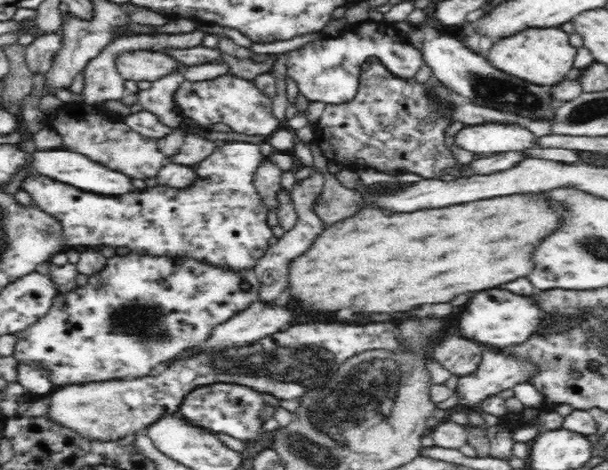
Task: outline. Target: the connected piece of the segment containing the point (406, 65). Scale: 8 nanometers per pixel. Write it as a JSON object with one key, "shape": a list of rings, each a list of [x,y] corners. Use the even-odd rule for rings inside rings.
{"shape":[[[362,22],[353,31],[345,33],[344,36],[345,38],[325,37],[314,40],[288,53],[285,62],[285,66],[287,66],[286,76],[295,79],[300,93],[305,93],[310,101],[317,100],[317,102],[325,102],[325,104],[341,104],[351,100],[358,92],[362,64],[369,58],[379,59],[387,69],[401,78],[413,78],[421,70],[421,66],[426,64],[422,52],[413,46],[407,37],[401,31],[398,31],[391,22]]]}

